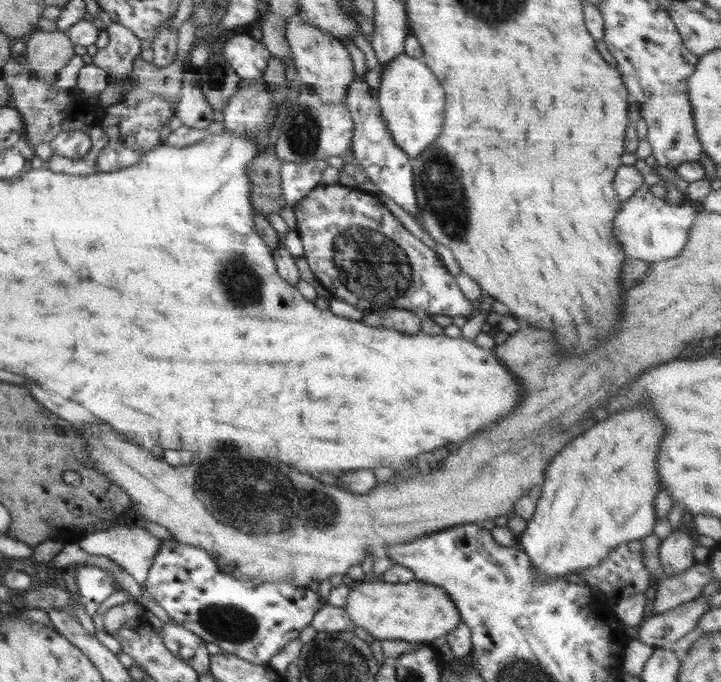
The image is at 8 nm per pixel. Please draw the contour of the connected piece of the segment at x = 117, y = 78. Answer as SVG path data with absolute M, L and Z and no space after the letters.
M113 21L107 32L110 40L108 46L92 57L92 64L111 75L110 85L98 96L99 104L105 110L121 99L124 82L133 73L134 62L142 55L142 40L126 26Z

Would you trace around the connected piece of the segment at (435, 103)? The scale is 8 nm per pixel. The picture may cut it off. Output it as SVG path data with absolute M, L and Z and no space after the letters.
M405 53L379 70L381 82L377 101L382 118L387 130L392 133L393 141L413 160L440 136L444 118L444 88L422 60Z

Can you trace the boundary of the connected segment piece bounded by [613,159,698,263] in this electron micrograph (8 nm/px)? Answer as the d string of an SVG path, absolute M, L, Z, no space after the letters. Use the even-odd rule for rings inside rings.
M637 159L633 164L643 176L642 187L628 200L621 201L621 207L616 213L613 222L613 233L623 248L626 258L643 260L649 263L663 261L678 256L688 242L689 230L697 217L694 202L682 193L677 193L676 188L665 183L652 167L644 160ZM654 184L667 188L666 198L658 198L650 191Z

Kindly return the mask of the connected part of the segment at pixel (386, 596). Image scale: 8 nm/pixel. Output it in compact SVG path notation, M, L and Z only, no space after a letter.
M378 578L358 582L354 590L350 590L343 609L351 621L367 630L375 639L400 639L411 643L432 642L435 638L447 635L461 623L450 596L432 584L410 581L404 584L388 584Z

